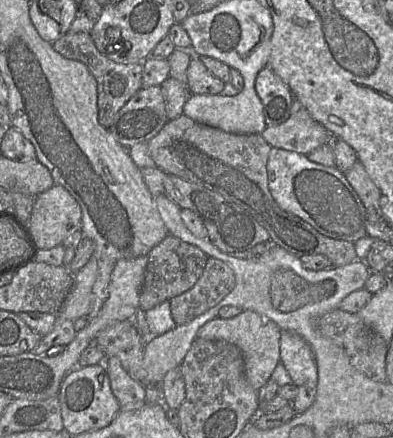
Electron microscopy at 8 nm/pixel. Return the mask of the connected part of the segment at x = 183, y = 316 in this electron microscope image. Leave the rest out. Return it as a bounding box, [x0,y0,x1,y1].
[169,257,235,324]

